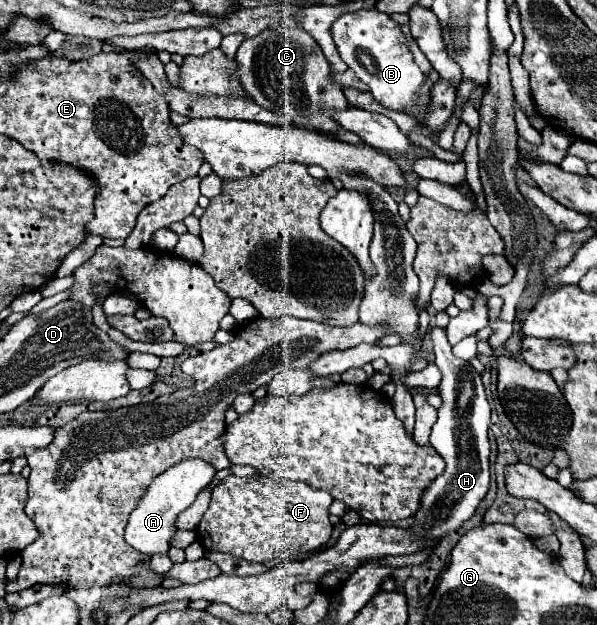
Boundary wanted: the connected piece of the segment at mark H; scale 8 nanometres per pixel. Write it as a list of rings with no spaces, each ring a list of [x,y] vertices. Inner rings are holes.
[[[431,327],[429,337],[433,341],[435,351],[435,365],[441,369],[443,379],[439,385],[439,395],[443,399],[443,405],[439,409],[439,419],[431,429],[431,445],[443,455],[447,467],[445,473],[427,489],[427,495],[423,495],[423,509],[417,511],[415,523],[411,529],[425,537],[445,537],[449,531],[455,531],[461,527],[463,521],[467,521],[477,505],[483,501],[483,497],[489,491],[489,413],[491,407],[487,403],[485,387],[481,381],[481,375],[467,365],[467,361],[453,355],[451,345],[447,341],[447,333],[441,327]],[[471,379],[473,383],[473,395],[467,401],[467,405],[461,409],[457,403],[461,381]]]

